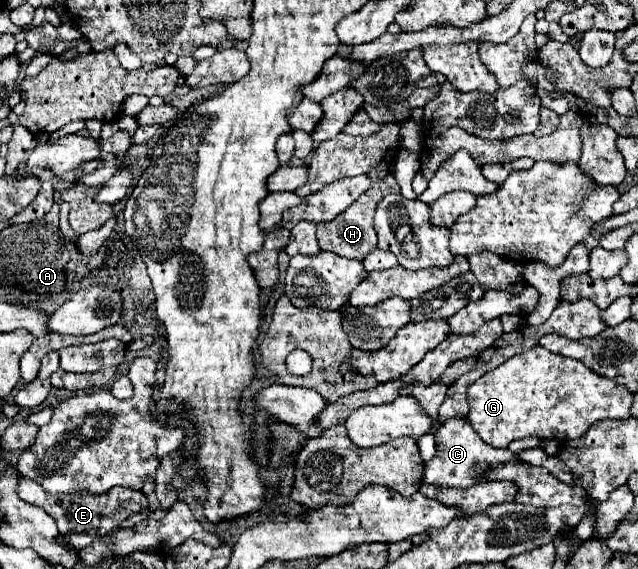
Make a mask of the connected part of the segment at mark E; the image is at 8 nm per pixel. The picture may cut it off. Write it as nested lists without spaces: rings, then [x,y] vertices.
[[[23,476],[19,482],[19,498],[23,498],[29,504],[41,506],[57,522],[59,532],[67,534],[67,542],[75,548],[91,544],[95,538],[105,536],[113,528],[121,526],[129,516],[139,514],[143,508],[147,508],[147,496],[137,490],[125,490],[121,486],[115,486],[105,494],[49,494],[41,490],[37,482],[31,482],[31,478]]]

